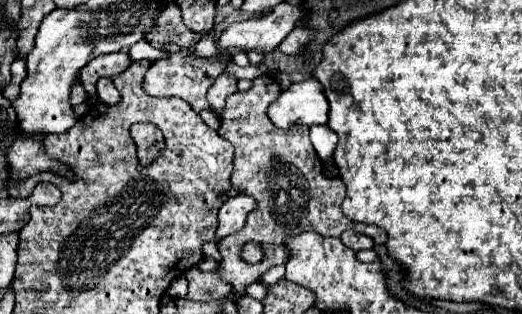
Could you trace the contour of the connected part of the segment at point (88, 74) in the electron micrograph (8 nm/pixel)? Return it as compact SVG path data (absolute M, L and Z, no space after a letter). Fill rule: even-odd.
M121 52L121 54L101 54L101 58L93 58L93 62L89 62L89 66L85 66L85 70L81 70L81 82L89 94L89 100L93 100L95 94L95 82L101 76L115 76L123 70L127 70L131 64L131 56Z

